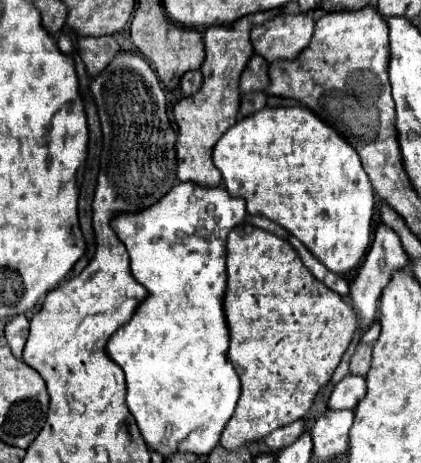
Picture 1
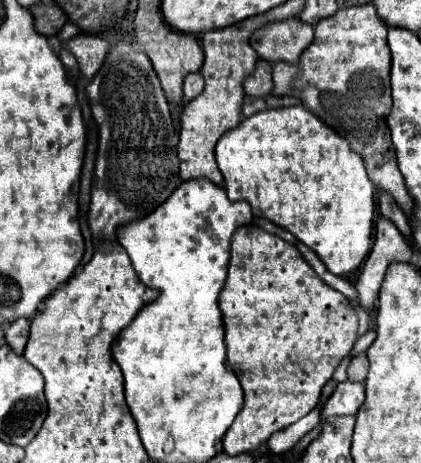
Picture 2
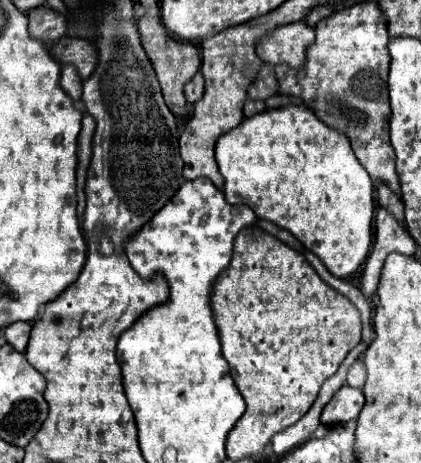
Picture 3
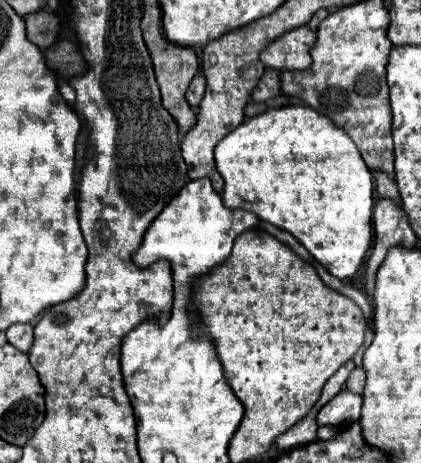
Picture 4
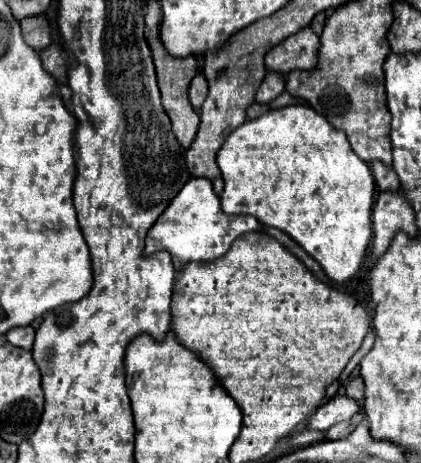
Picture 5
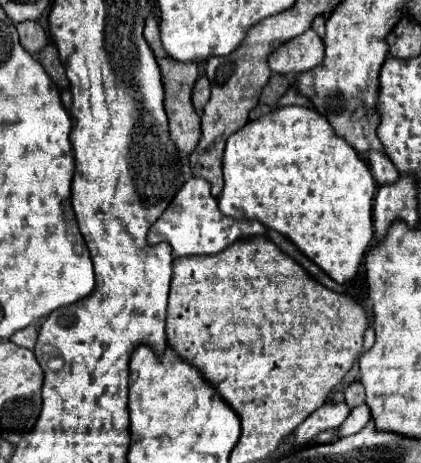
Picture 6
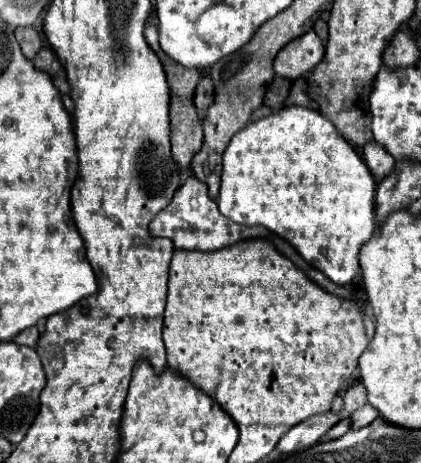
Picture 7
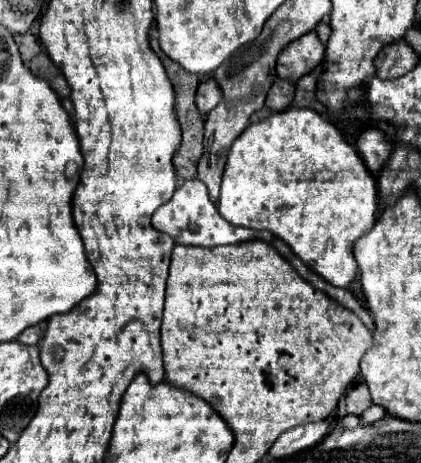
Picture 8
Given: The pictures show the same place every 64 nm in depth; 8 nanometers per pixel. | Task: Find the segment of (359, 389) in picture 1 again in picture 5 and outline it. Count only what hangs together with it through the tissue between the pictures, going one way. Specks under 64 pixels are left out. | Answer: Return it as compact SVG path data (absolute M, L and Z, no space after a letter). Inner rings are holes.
M338 394L334 398L330 398L328 402L324 402L310 418L308 426L314 430L328 430L330 426L342 422L342 420L350 420L352 416L356 416L360 412L360 402L346 396L346 394Z

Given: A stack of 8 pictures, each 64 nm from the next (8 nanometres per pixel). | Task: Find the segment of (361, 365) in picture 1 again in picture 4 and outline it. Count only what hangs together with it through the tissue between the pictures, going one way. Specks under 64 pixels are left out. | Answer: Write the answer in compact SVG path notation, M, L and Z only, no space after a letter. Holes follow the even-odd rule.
M356 366L356 368L352 370L352 374L348 376L348 380L346 380L346 388L352 390L352 392L362 394L362 390L364 390L364 380L366 380L364 370L362 370L360 366Z

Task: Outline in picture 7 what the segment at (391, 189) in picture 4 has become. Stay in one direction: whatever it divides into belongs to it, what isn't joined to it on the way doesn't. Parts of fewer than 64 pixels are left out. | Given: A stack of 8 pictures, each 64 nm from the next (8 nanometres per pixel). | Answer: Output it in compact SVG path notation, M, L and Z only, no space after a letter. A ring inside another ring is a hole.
M368 142L364 146L364 160L376 182L390 176L396 166L396 160L392 160L392 156L388 156L388 152L384 152L384 148L380 148L376 142Z

